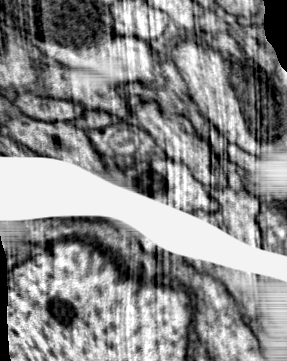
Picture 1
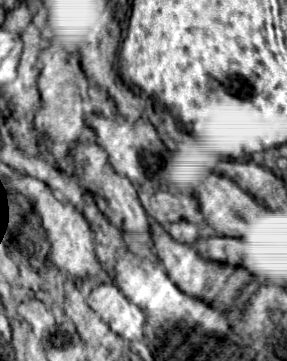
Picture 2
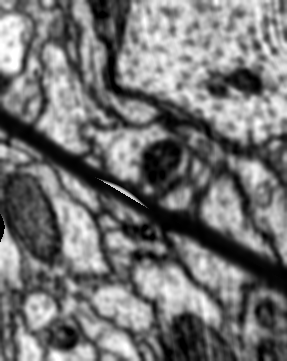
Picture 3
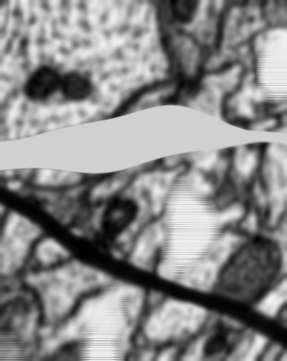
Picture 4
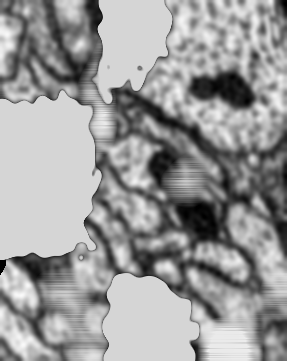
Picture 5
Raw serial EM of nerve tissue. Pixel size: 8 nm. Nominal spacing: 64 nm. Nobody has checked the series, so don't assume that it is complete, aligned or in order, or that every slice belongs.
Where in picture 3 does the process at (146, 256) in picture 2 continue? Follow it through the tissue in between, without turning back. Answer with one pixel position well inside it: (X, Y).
(129, 242)

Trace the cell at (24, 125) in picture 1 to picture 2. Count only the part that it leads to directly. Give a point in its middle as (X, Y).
(227, 208)

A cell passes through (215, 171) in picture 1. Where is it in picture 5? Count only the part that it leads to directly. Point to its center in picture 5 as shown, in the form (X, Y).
(144, 215)

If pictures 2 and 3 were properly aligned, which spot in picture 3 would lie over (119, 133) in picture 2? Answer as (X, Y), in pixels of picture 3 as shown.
(119, 134)

